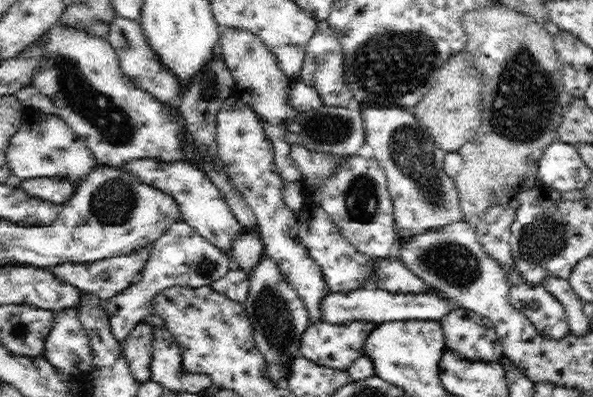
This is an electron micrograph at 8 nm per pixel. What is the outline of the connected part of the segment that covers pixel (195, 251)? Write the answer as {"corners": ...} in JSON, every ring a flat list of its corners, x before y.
{"corners":[[178,220,171,224,166,232,149,247,150,257,142,270,140,282,132,283,120,294,104,300,109,325,118,342,122,342,146,316,153,315,151,298,156,293,162,292,162,289,170,288,171,285,188,285,193,288,211,285,231,269,230,254,215,246,186,221]]}

